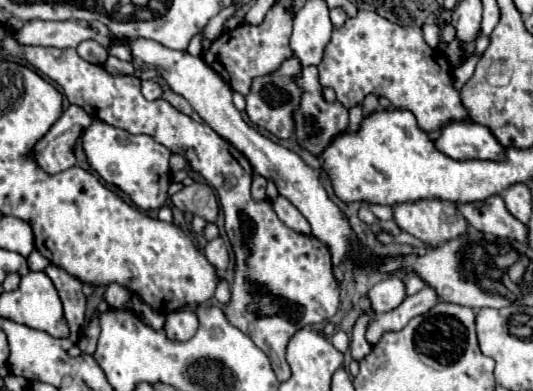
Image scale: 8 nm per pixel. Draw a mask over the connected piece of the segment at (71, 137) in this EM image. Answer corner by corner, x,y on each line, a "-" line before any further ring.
70,105
62,117
50,127
50,131
36,143
34,159
46,173
66,171
76,163
74,145
84,129
92,123
92,117
78,105

